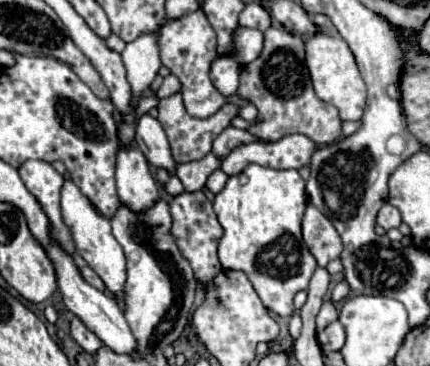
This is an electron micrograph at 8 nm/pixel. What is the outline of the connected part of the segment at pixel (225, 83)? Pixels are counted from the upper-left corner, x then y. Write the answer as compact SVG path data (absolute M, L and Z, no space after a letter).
M217 57L211 65L211 81L223 97L235 95L239 87L239 65L229 57Z

